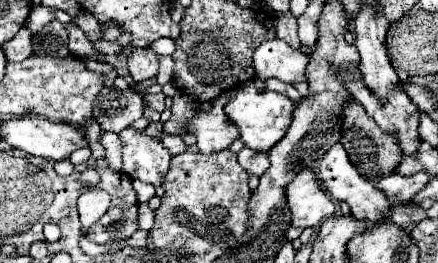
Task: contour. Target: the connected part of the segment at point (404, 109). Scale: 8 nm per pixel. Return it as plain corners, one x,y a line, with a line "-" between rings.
358,66
356,68
348,68
348,70
340,70
340,76
338,76
344,84
346,84
346,88
354,94
354,100
356,102
360,102
362,106
364,106
364,110
376,120
376,124
382,128
382,132
386,132
386,134
392,134
394,138
396,138
396,142
398,142
398,146
402,148
402,154
406,154
406,156
414,156
416,152
418,152
418,148
420,148
420,136
418,136
418,124
420,124
420,110
410,102
410,98
402,92
402,88
400,88
400,84
398,84
398,88
394,88
394,92
390,94
390,98
388,98
388,102
380,102
378,98
374,98
374,94
366,88
366,84
362,82
362,76
360,76
360,70
358,70

